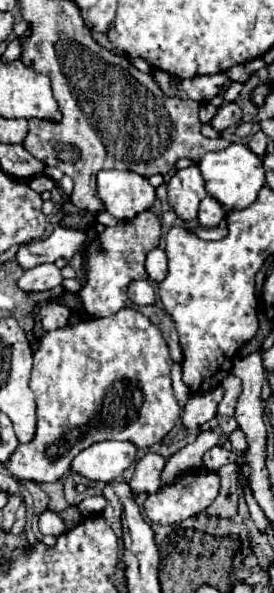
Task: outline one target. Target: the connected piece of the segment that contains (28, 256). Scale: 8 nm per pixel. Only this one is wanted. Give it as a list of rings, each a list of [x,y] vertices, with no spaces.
[[[61,207],[59,212],[51,218],[54,230],[50,238],[34,240],[30,244],[20,246],[16,260],[24,270],[34,268],[38,264],[46,264],[46,262],[56,262],[60,258],[70,260],[86,248],[88,236],[84,232],[62,228],[60,225],[60,220],[64,214],[64,209]]]

